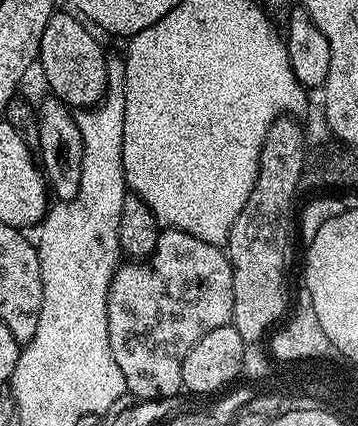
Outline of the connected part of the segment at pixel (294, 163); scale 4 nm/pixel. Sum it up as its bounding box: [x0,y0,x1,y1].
[226,116,306,344]

